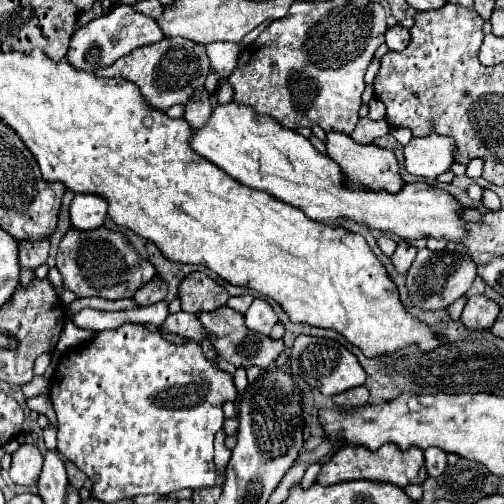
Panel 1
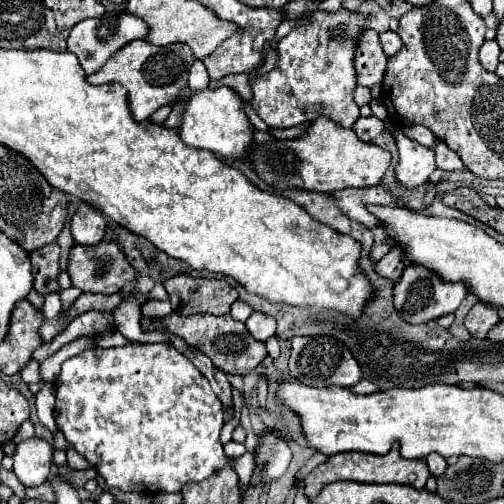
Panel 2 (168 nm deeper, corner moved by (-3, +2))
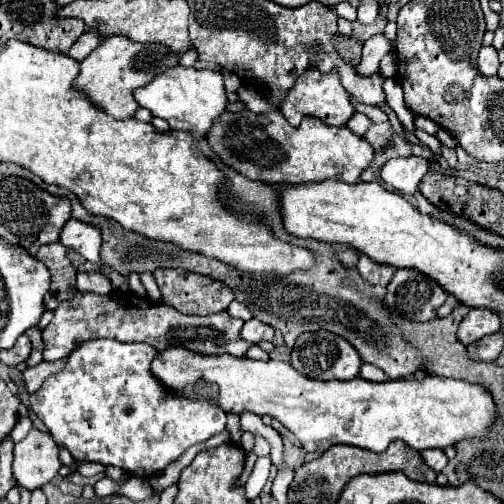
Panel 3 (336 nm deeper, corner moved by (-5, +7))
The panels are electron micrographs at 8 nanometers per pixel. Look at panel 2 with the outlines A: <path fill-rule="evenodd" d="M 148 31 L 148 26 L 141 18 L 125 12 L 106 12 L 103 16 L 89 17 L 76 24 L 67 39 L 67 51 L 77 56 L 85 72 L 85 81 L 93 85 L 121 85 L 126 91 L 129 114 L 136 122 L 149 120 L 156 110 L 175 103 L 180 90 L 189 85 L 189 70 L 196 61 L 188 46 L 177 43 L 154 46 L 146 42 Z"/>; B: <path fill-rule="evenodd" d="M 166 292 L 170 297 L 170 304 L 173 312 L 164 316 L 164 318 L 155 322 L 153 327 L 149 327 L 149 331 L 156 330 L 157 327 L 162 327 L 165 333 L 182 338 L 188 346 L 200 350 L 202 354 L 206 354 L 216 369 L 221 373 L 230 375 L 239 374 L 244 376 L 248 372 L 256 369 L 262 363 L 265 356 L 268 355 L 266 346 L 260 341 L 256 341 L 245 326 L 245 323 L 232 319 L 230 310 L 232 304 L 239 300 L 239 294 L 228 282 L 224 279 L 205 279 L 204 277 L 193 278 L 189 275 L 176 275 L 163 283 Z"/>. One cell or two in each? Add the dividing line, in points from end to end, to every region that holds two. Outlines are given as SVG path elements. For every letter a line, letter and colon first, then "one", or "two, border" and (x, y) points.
A: two, border (144, 39), (137, 38), (128, 41), (96, 71), (85, 75)
B: two, border (173, 312), (184, 315), (228, 313)

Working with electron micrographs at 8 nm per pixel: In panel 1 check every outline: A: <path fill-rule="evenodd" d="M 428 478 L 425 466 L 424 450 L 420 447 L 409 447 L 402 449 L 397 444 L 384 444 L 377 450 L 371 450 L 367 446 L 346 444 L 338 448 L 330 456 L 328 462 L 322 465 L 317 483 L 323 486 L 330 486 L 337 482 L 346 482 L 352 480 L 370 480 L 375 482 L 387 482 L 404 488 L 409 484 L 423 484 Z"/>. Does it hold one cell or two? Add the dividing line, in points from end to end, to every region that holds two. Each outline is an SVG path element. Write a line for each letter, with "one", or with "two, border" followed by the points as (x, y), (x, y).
A: one

